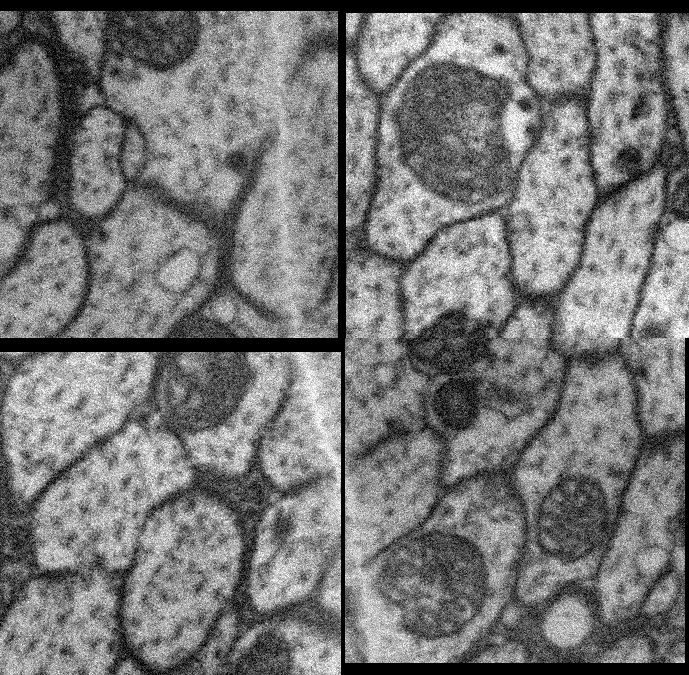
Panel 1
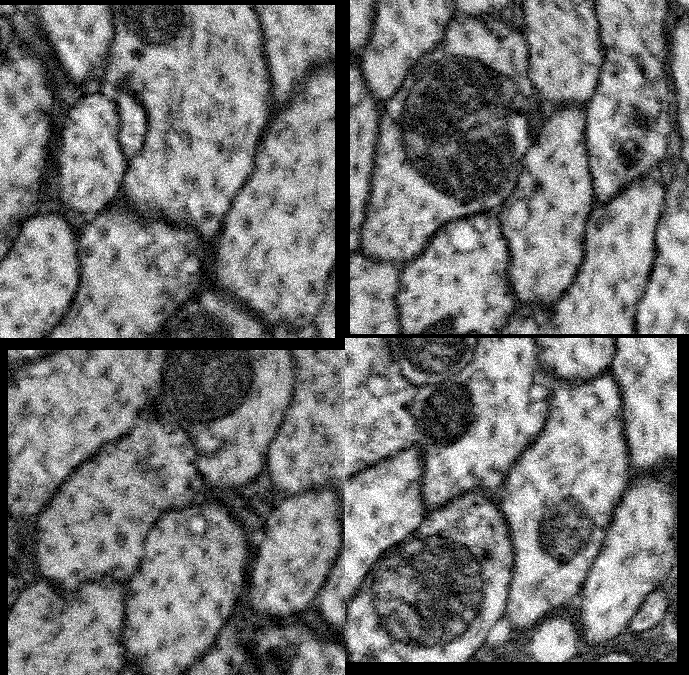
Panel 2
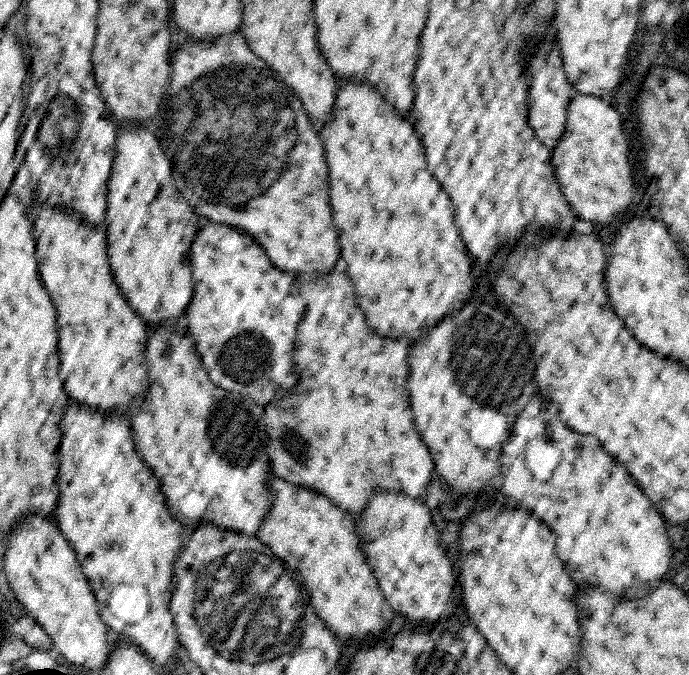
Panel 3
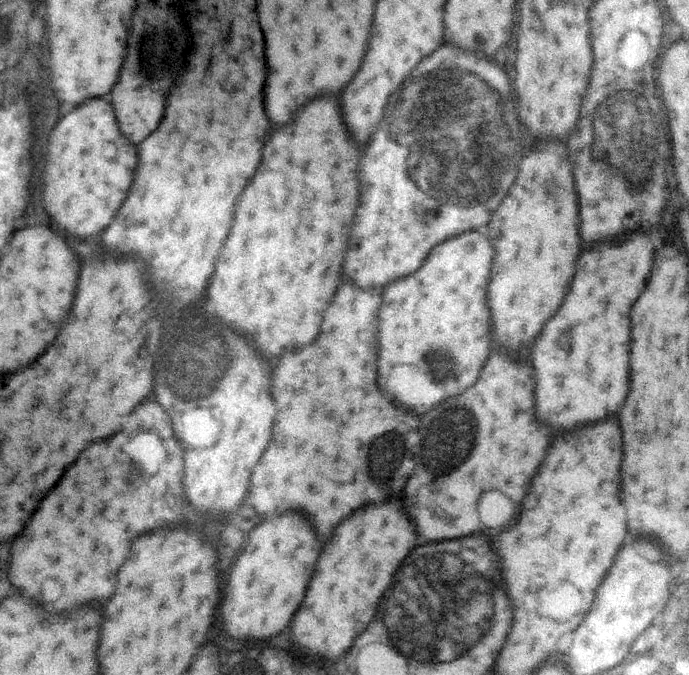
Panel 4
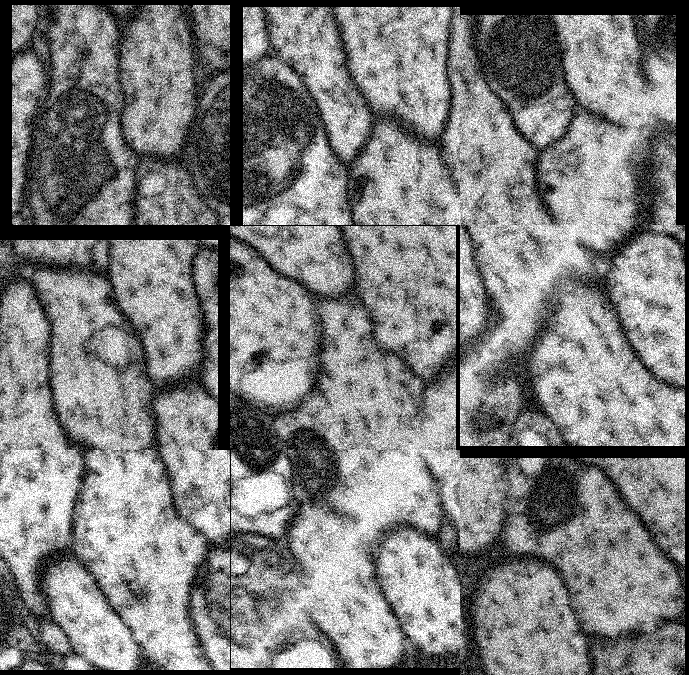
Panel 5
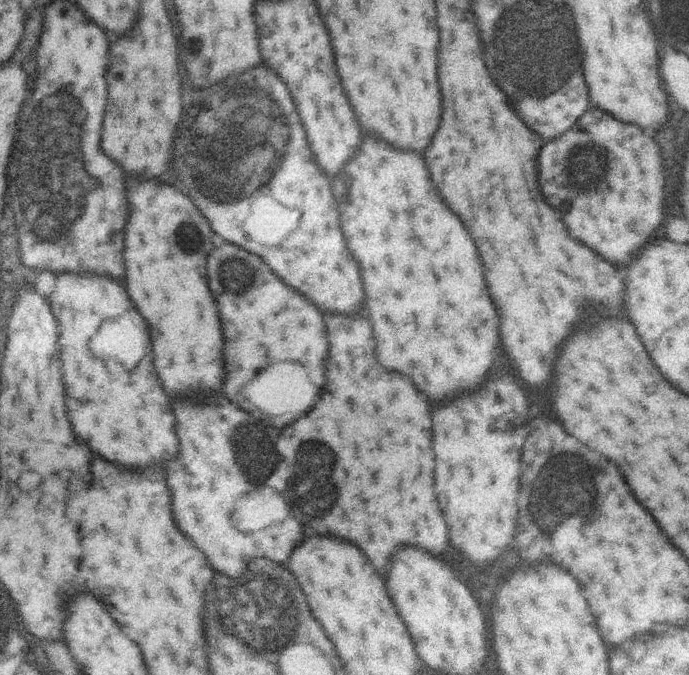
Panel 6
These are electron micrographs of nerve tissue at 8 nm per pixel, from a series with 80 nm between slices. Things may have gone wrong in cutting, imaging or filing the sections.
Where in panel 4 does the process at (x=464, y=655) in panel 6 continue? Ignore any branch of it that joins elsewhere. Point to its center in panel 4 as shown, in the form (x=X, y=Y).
(x=270, y=580)

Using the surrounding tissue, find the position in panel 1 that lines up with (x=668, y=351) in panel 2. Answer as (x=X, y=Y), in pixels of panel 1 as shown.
(x=676, y=345)

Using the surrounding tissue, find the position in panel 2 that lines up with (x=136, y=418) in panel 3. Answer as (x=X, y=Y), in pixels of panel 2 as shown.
(x=539, y=404)

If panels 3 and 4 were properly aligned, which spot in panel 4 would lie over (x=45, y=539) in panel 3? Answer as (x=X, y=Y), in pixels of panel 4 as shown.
(x=643, y=539)

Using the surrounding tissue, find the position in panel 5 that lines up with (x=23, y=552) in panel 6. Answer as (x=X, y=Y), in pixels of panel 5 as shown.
(x=26, y=541)

